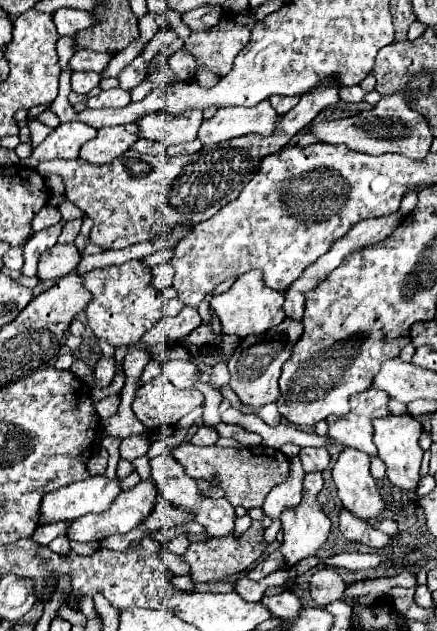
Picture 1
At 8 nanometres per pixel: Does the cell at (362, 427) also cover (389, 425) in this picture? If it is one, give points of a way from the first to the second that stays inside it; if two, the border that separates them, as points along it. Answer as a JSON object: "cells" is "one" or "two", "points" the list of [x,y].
{"cells":"two","points":[[377,455],[377,448],[373,441],[374,427],[372,422],[376,418],[387,416],[389,413]]}

